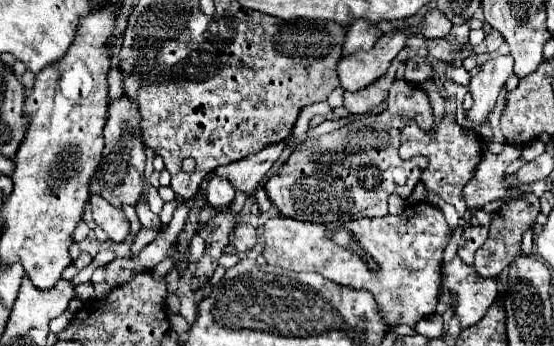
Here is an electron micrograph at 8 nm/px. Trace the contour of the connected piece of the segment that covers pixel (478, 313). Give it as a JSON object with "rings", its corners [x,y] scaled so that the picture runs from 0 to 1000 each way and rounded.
{"rings":[[[830,743],[801,760],[798,795],[801,829],[823,847],[823,910],[834,945],[863,934],[899,858],[899,818],[859,795],[859,777],[838,766]]]}

